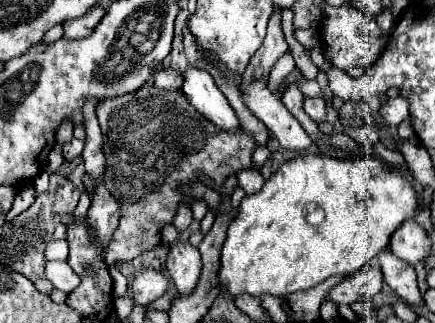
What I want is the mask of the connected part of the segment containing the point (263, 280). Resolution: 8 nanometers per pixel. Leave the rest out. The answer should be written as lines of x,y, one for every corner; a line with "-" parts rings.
306,154
306,156
298,156
298,158
292,158
288,162
284,162
278,172
274,172
262,186
260,192
252,194
252,196
244,196
242,204
240,204
240,210
238,210
238,216
234,218
234,222
228,226
228,236
226,236
226,242
222,246
222,268
220,268
220,286
226,284
226,290
230,292
230,296
238,296
238,294
252,294
252,296
260,296
260,294
272,294
272,296
278,296
278,298
284,298
286,294
292,294
292,292
298,292
298,290
308,290
308,288
314,288
316,284
324,282
326,278
330,276
352,276
356,274
370,258
374,258
378,252
386,250
388,244
390,244
390,236
394,234
394,230
414,218
418,214
418,196
416,196
416,190
414,186
402,178
402,174
394,168
388,168
382,160
378,160
376,156
366,156
366,158
360,158
360,160
338,160
338,158
330,158
330,156
318,156
318,154

